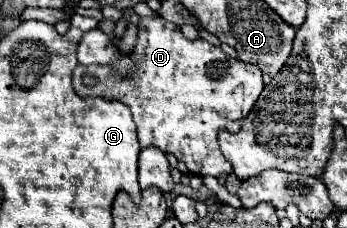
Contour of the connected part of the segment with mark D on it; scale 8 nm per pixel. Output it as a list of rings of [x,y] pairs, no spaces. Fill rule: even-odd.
[[[141,18],[139,22],[139,36],[137,44],[131,52],[123,52],[121,62],[117,66],[77,66],[73,72],[73,86],[81,96],[105,96],[113,100],[125,102],[131,112],[133,120],[137,124],[139,132],[139,144],[141,148],[157,146],[163,152],[171,152],[177,156],[177,160],[183,160],[187,164],[187,170],[197,176],[215,176],[231,174],[231,164],[225,160],[225,156],[219,150],[217,132],[221,128],[227,128],[229,132],[237,132],[241,128],[243,118],[253,108],[255,100],[259,98],[265,82],[263,72],[255,64],[241,62],[237,58],[227,56],[219,46],[213,46],[211,42],[197,38],[189,40],[183,36],[179,26],[173,26],[173,22],[165,22],[165,18]],[[91,74],[95,76],[95,84],[87,86],[83,82],[83,76]]]

